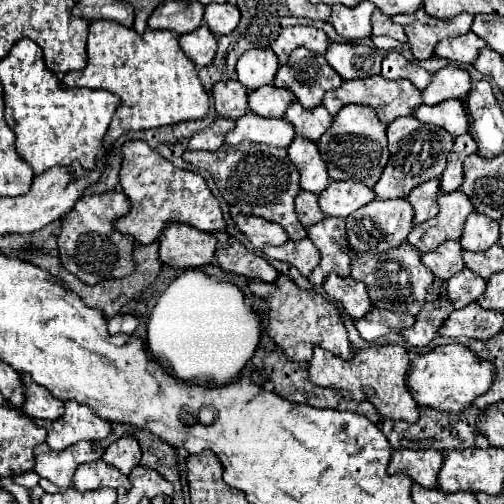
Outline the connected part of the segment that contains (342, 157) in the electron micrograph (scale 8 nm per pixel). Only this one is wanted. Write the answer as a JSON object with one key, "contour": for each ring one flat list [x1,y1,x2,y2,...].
{"contour":[[359,104,343,106,341,112,335,116,331,128,317,140,321,158,327,164,329,178,363,182,365,186,373,188,389,160,385,128,387,126,377,120,377,116,375,116,375,112,371,112,371,108,363,108]]}

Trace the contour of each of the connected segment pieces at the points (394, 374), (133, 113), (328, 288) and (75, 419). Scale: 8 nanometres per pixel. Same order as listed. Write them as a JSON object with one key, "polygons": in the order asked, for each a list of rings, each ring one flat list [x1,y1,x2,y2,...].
{"polygons":[[[385,344,385,346,373,346,373,348,361,348,353,354,353,358,343,360,333,356,331,352,315,346,313,358,309,360,309,380,315,386,333,388,333,390,345,390,345,396,351,400,369,400,383,416,389,416,393,420,405,420,405,422,417,422,417,402,407,390,405,374,409,370,409,354,405,346,399,344]],[[93,20,89,24,89,38,87,38,87,66,77,72,67,72,63,76,63,82,69,88,85,86,95,90,109,90,121,98,121,104,117,106,117,114,113,114,113,120,109,124,107,136,103,138,103,146,111,148,111,144,129,130,149,130,159,126,177,124,183,120,197,120,205,118,209,112,209,96,203,90,195,64,185,56,185,52,179,48,177,34,169,30,151,30,147,28,143,34,137,34,131,28,121,26,119,22,111,20]],[[329,274,323,282,323,288,327,296,337,302,345,314,351,318,361,318,371,308,371,300,367,296,367,290,361,282,353,278,341,278,335,274]],[[75,400,65,402,65,414,57,420,31,420,37,426,49,426,49,446,53,450,65,450,81,440,97,442,101,438,107,438,111,432,111,424,107,420,95,416,91,408,77,404]]]}

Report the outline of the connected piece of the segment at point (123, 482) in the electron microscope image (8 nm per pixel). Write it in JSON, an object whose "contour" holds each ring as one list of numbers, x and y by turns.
{"contour":[[103,460,81,464,75,470,73,476,73,486,79,492,89,492,97,488,129,488,129,478,119,472,115,466,105,464]]}

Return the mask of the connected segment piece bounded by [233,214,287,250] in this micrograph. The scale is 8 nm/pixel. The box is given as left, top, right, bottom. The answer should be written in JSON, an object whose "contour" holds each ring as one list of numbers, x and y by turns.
{"contour":[[235,214,233,222,239,228,239,232,243,232,257,250,261,250,265,244,279,246,287,242,287,232,279,224,267,222,265,218]]}

